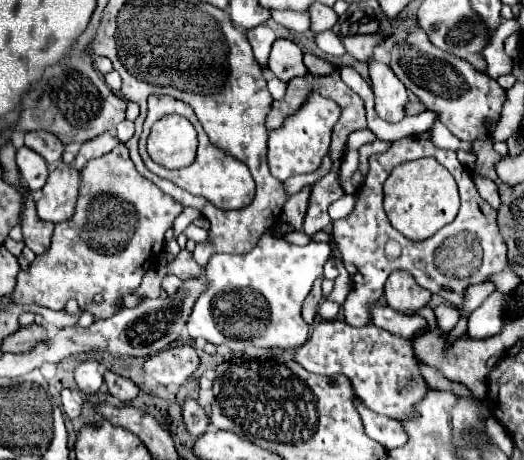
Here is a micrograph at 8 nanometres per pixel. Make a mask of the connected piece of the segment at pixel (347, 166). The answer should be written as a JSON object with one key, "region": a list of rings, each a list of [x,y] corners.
{"region":[[[347,150],[339,171],[339,181],[345,194],[354,194],[355,187],[352,183],[352,176],[359,166],[359,153],[356,150]]]}

